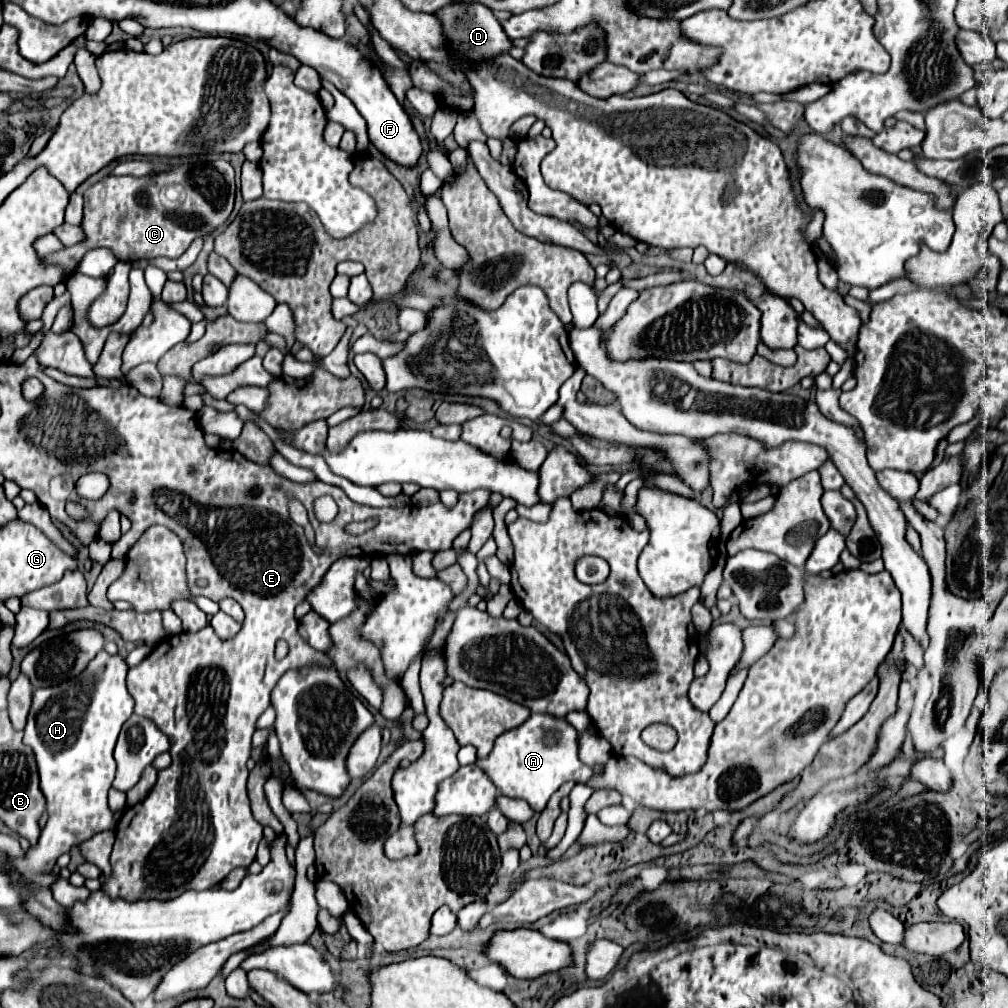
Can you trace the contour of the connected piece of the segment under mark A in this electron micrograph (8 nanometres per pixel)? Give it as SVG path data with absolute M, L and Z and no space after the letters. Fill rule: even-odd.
M533 713L523 725L511 729L497 737L495 747L483 759L477 759L477 765L485 769L491 781L497 785L499 793L513 799L527 801L535 811L543 811L551 795L567 781L587 783L593 779L601 767L589 767L579 759L579 737L581 733L565 719L549 713ZM553 733L553 743L545 743L547 735Z

